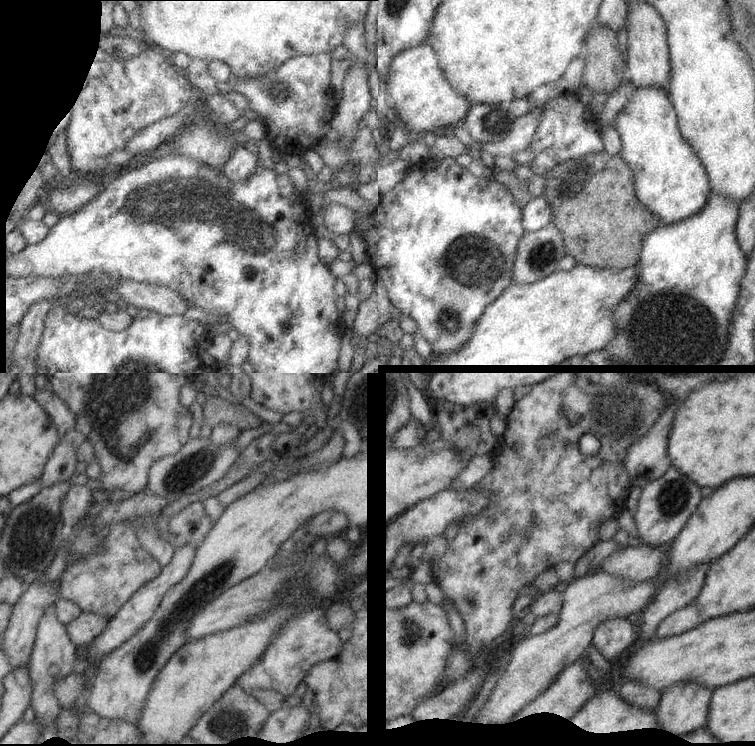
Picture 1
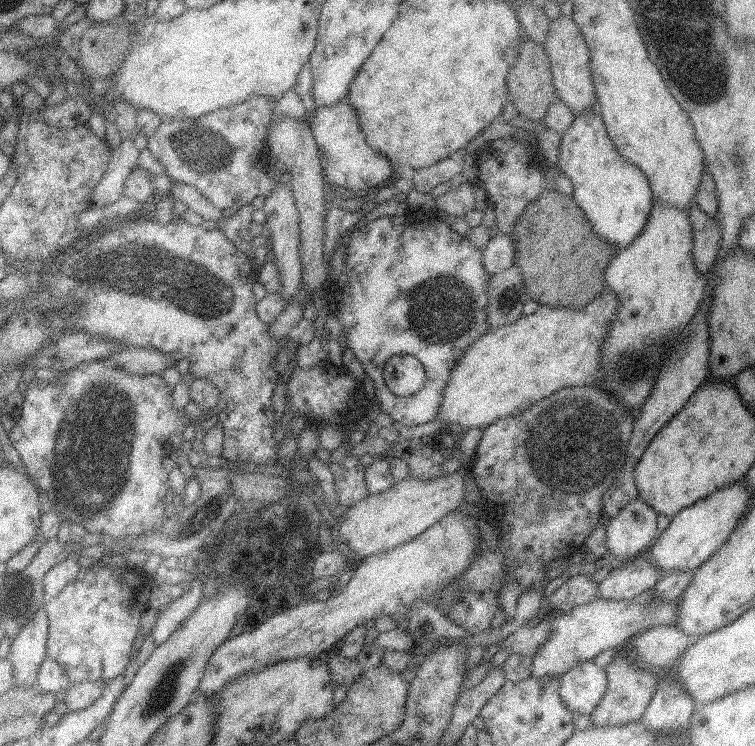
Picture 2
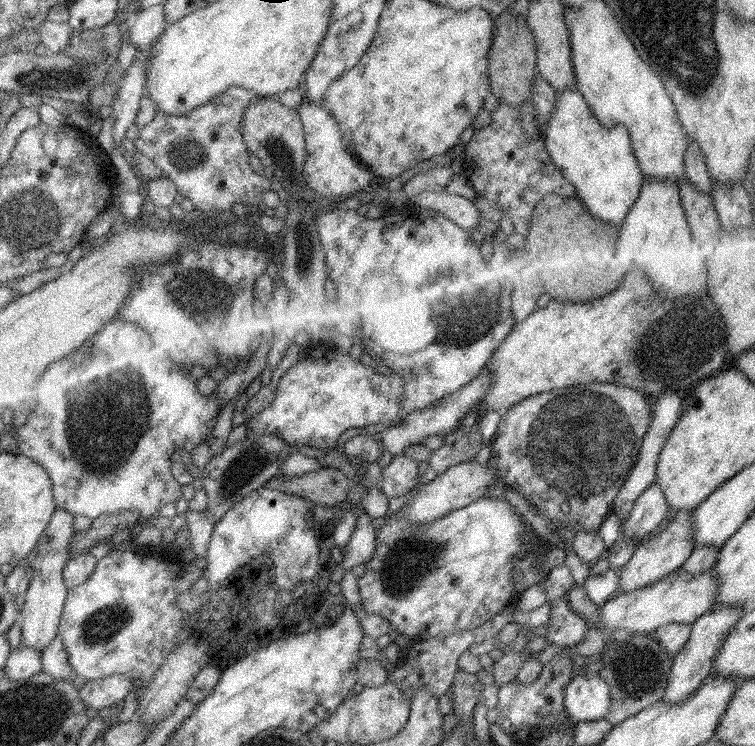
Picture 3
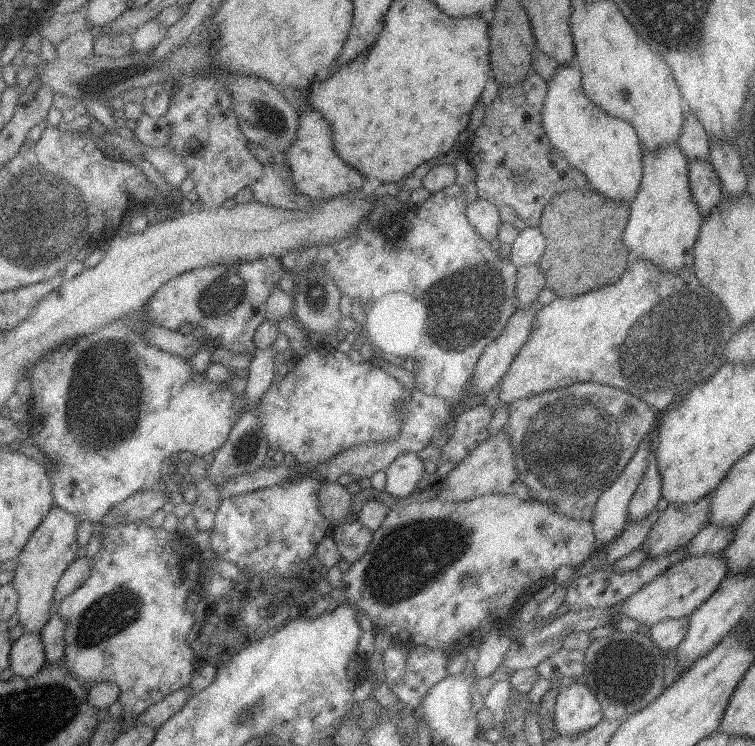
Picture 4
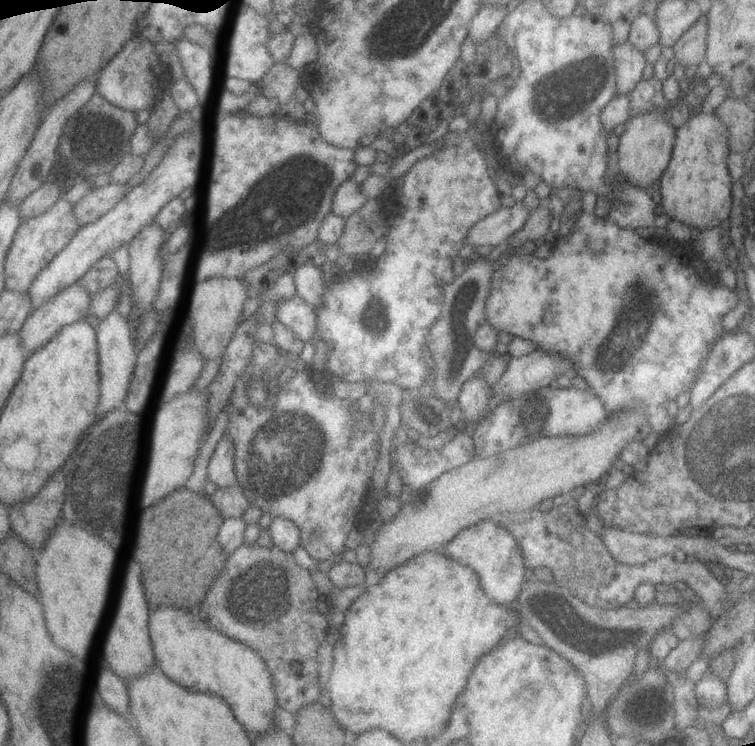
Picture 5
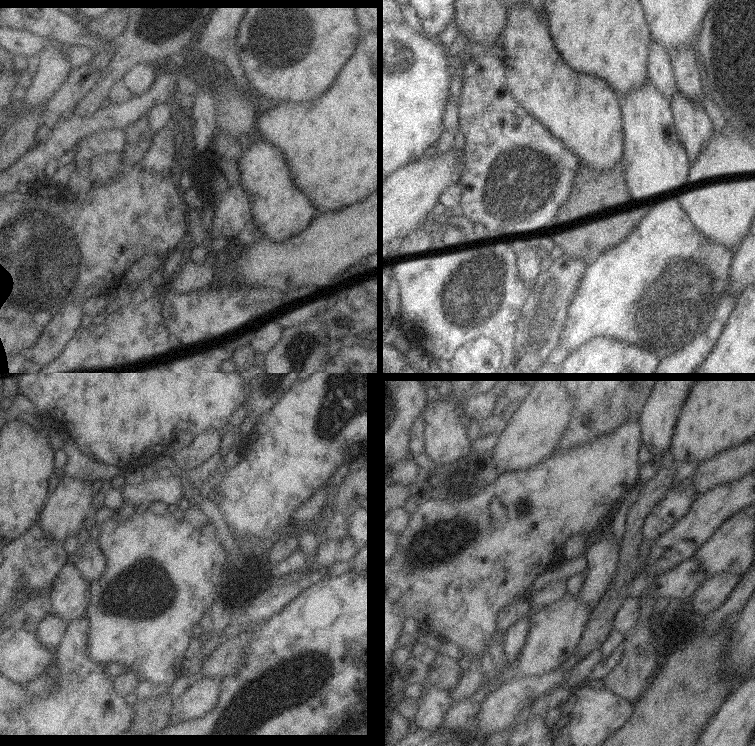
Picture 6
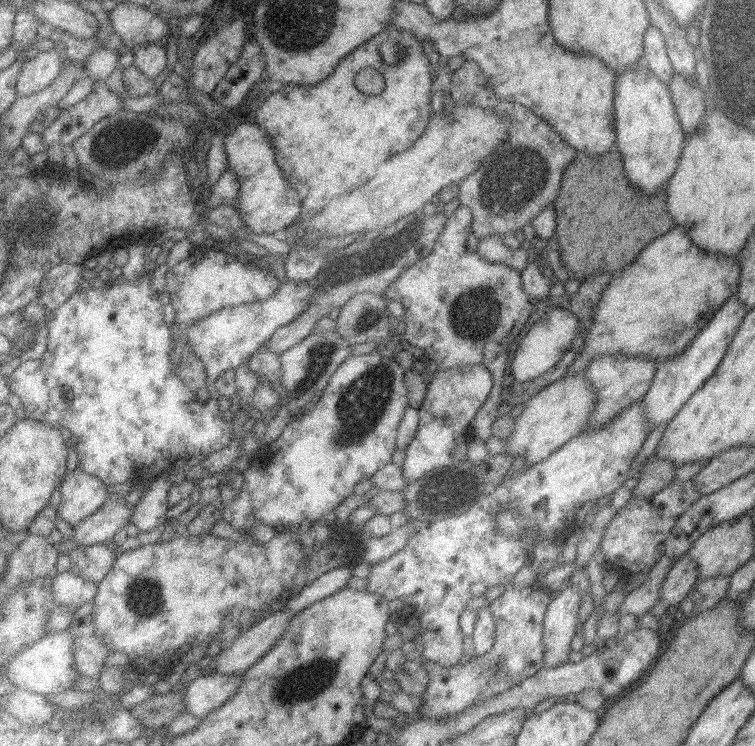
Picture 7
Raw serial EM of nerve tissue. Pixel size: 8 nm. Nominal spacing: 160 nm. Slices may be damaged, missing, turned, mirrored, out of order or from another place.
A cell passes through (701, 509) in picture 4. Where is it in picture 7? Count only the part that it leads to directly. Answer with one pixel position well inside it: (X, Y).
(726, 467)

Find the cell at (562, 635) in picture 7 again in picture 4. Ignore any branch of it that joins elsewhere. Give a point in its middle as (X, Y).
(610, 517)

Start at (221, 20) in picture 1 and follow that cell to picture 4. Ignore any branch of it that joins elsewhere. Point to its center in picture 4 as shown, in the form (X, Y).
(287, 22)

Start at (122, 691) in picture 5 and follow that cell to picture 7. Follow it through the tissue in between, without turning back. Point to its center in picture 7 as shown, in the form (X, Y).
(654, 57)

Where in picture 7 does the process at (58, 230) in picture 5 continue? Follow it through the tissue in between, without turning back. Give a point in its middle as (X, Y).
(720, 550)

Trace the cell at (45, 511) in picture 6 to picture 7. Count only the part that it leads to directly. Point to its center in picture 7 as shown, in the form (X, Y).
(82, 495)

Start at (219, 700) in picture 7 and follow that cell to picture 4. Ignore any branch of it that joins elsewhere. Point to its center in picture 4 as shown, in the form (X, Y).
(132, 743)

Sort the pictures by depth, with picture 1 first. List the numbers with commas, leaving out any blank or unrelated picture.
1, 2, 3, 4, 5, 6, 7

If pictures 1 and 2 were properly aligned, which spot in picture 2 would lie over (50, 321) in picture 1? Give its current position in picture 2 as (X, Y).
(0, 393)

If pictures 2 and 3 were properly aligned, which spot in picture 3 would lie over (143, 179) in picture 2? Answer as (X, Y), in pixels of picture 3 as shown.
(135, 181)

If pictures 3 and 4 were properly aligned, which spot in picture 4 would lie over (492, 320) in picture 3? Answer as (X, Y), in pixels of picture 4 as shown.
(484, 322)

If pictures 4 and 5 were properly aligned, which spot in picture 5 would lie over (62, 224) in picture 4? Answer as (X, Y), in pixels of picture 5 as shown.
(715, 449)

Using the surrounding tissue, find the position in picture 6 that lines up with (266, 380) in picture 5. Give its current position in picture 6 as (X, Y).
(474, 366)

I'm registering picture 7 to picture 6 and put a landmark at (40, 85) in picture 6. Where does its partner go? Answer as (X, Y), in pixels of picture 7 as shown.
(51, 55)

